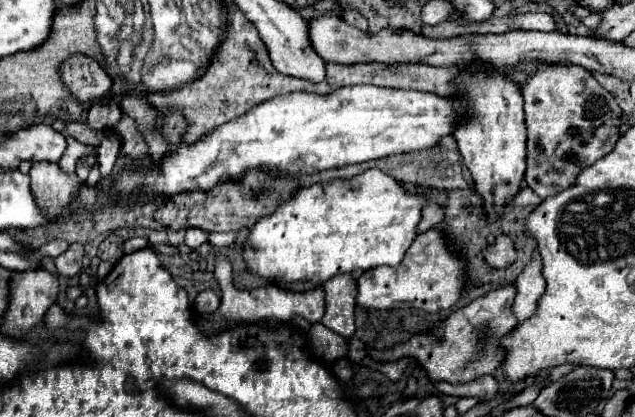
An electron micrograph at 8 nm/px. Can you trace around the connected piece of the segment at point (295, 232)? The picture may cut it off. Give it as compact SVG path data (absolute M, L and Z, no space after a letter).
M378 169L364 171L354 179L314 183L308 189L300 189L290 201L282 203L270 217L260 219L260 223L250 229L244 261L254 275L274 279L278 287L288 291L308 291L320 287L334 275L352 273L354 269L366 271L378 265L394 267L404 259L404 253L416 239L416 225L420 223L424 203L426 199L422 195L406 193L400 183Z

